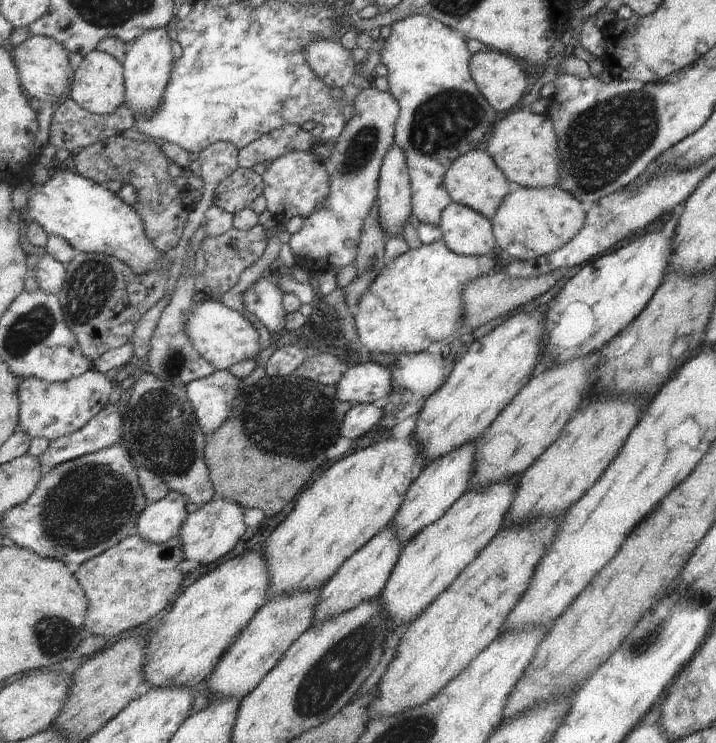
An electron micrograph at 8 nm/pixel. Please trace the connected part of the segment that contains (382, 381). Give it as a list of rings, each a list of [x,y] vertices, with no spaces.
[[[375,362],[351,364],[343,380],[336,384],[337,398],[357,404],[381,403],[391,392],[391,372]]]

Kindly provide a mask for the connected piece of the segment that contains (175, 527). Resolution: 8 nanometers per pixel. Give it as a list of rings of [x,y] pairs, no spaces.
[[[169,491],[165,498],[150,503],[141,514],[138,534],[143,540],[155,544],[165,544],[179,536],[185,520],[189,518],[186,505],[187,498],[181,492]]]

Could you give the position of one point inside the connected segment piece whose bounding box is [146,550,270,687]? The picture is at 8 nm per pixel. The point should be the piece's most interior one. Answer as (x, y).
(205, 620)

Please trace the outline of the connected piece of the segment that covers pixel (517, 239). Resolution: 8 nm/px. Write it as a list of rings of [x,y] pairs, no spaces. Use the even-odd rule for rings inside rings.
[[[518,186],[514,187],[509,196],[505,196],[497,216],[492,220],[492,228],[498,246],[506,250],[512,259],[535,260],[569,244],[585,228],[587,219],[587,206],[560,186]]]

